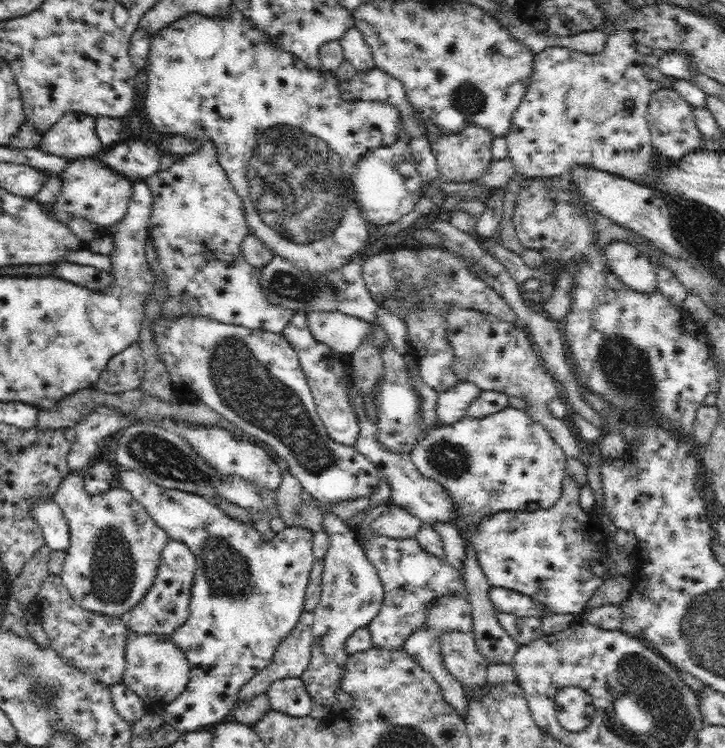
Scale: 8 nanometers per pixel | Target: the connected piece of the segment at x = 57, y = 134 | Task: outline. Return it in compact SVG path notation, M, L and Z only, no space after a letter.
M68 112L42 134L38 148L72 161L99 156L103 144L96 134L96 117Z

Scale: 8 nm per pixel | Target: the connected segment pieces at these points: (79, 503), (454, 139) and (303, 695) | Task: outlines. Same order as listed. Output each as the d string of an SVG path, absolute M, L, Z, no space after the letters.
M83 471L70 472L54 493L55 501L68 521L70 539L60 580L82 611L126 618L128 612L152 590L162 549L170 538L168 533L152 520L132 493L121 486L112 486L97 495L88 494L84 489Z
M466 126L464 130L443 134L434 139L431 148L435 158L441 178L446 182L473 181L480 178L484 171L494 162L492 157L492 142L495 137L490 131L480 126Z
M288 677L274 681L266 692L271 710L290 716L308 716L314 700L306 691L301 677Z

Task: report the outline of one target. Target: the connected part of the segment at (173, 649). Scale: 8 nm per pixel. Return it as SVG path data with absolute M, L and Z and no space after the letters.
M129 628L124 656L126 657L124 685L140 696L146 706L152 702L162 702L166 706L186 690L191 666L184 651L172 638L156 634L142 635Z

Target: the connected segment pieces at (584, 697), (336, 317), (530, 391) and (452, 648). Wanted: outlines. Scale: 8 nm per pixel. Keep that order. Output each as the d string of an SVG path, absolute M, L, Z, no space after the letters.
M565 686L556 692L554 711L569 732L584 730L596 715L592 696L577 686Z
M340 311L306 312L306 324L316 341L350 356L364 340L372 340L372 323Z
M450 306L444 319L448 323L446 339L454 349L454 375L461 381L476 383L483 391L505 392L509 397L523 398L527 413L548 430L554 442L562 447L566 458L579 459L581 444L577 437L561 418L550 412L548 406L553 398L564 398L563 386L542 367L538 350L528 339L528 330L489 313L457 306Z
M472 632L445 633L439 641L442 659L450 674L468 688L486 686L488 660L476 649Z

